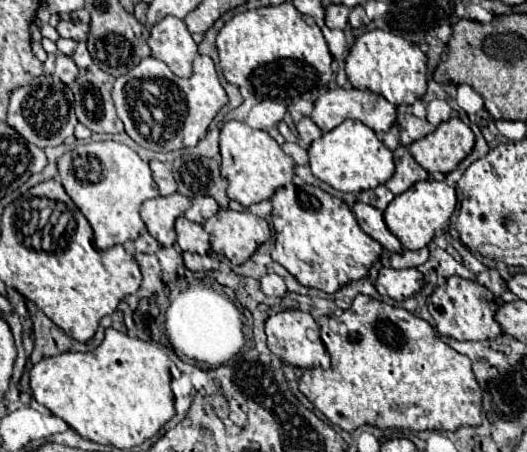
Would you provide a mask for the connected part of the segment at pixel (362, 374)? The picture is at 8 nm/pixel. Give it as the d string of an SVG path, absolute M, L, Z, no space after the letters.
M358 294L340 318L326 316L318 320L320 336L330 352L330 370L304 370L300 392L336 426L354 432L370 424L378 428L408 428L408 430L458 430L462 426L480 426L482 390L474 378L472 362L444 344L432 326L408 310L384 304L370 296Z

